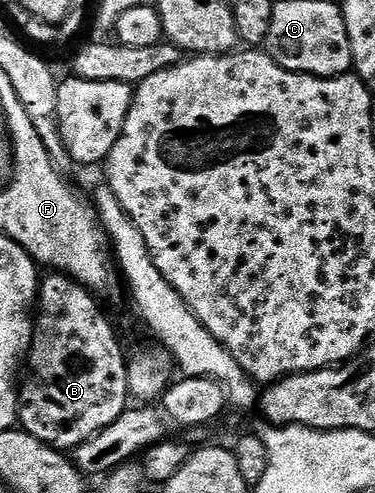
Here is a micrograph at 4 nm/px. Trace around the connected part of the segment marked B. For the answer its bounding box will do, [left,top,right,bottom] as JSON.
[17,271,130,451]

